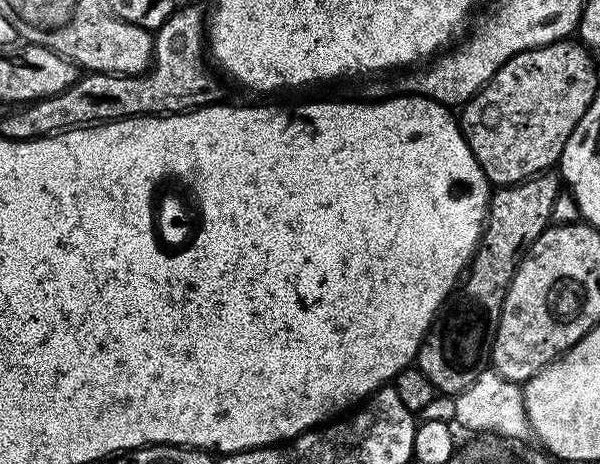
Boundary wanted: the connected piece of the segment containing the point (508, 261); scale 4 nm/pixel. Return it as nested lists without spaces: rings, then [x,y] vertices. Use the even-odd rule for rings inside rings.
[[[553,172],[538,174],[525,182],[492,191],[489,213],[485,215],[481,240],[473,253],[473,261],[469,263],[455,293],[446,298],[445,305],[433,319],[433,327],[417,350],[415,365],[442,395],[456,396],[490,365],[495,332],[503,312],[503,300],[517,265],[550,225],[551,204],[558,193],[559,178]]]

